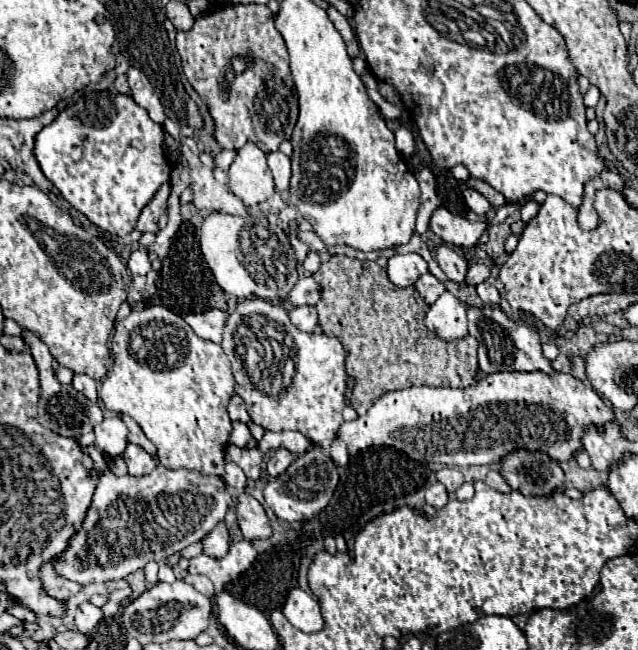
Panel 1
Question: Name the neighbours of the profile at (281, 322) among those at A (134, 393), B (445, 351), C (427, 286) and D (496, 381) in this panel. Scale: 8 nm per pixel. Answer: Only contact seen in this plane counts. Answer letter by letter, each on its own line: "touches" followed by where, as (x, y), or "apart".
A: touches (231, 367)
B: touches (340, 343)
C: apart
D: touches (338, 429)

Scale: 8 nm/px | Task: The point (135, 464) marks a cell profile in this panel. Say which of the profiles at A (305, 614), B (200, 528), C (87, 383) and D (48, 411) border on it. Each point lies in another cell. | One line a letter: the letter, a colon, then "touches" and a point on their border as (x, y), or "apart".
A: apart
B: touches (142, 475)
C: apart
D: apart

